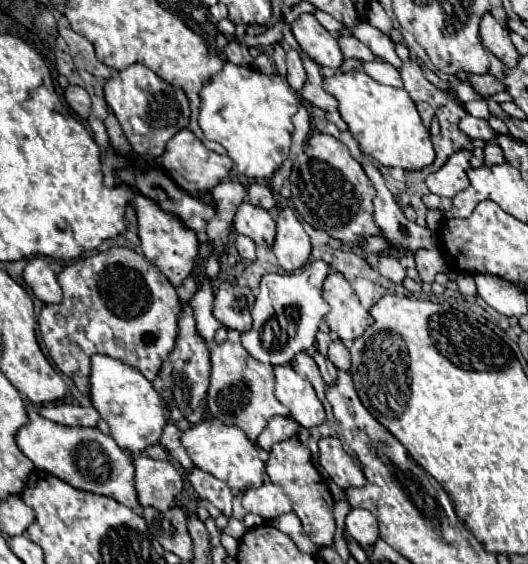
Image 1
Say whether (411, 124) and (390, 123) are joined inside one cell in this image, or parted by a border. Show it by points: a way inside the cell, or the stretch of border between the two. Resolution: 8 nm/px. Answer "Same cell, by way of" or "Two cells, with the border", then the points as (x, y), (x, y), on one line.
Same cell, by way of (402, 121)

